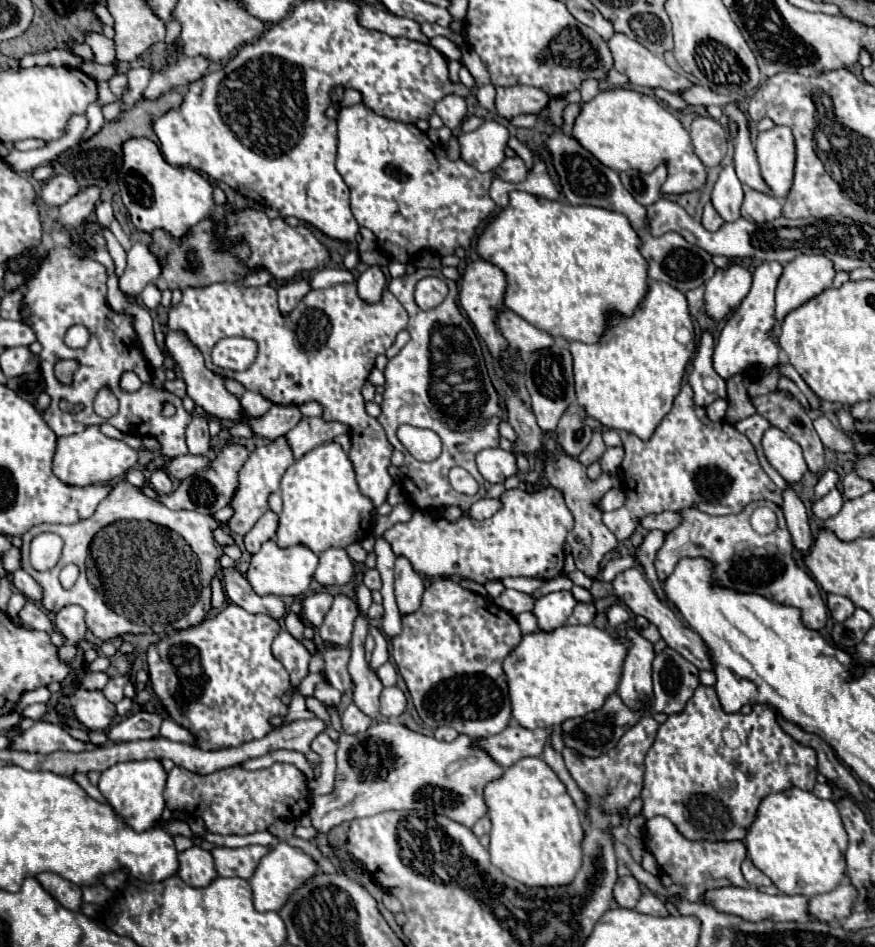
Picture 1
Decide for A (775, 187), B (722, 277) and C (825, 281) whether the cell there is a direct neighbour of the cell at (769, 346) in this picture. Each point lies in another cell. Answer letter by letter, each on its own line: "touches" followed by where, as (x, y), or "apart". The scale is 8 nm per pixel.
A: apart
B: touches (744, 297)
C: touches (774, 298)

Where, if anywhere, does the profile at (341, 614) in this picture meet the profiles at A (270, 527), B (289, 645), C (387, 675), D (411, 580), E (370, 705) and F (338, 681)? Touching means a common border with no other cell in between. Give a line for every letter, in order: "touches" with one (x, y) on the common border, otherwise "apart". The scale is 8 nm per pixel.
A: apart
B: apart
C: apart
D: apart
E: touches (353, 625)
F: touches (334, 645)

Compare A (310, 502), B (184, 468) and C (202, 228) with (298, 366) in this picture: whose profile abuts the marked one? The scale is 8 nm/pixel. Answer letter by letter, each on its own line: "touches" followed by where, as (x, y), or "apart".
A: touches (357, 481)
B: apart
C: touches (210, 285)

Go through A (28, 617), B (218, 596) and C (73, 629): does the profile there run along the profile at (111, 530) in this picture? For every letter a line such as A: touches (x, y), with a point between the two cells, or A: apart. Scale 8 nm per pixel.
A: touches (44, 609)
B: touches (210, 589)
C: touches (83, 611)

